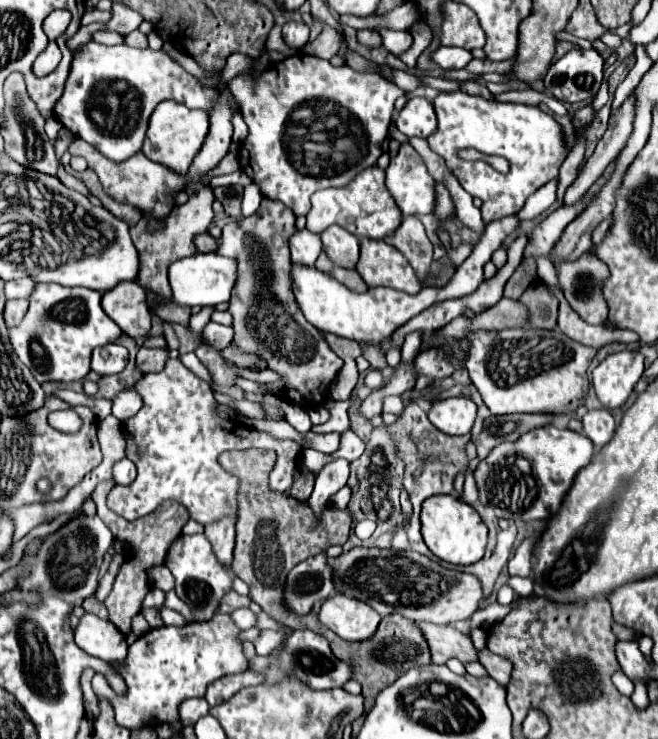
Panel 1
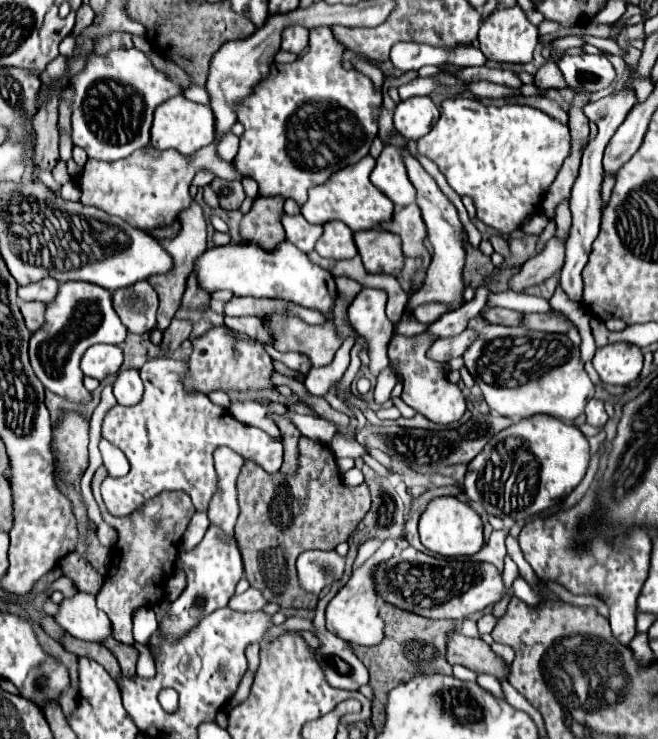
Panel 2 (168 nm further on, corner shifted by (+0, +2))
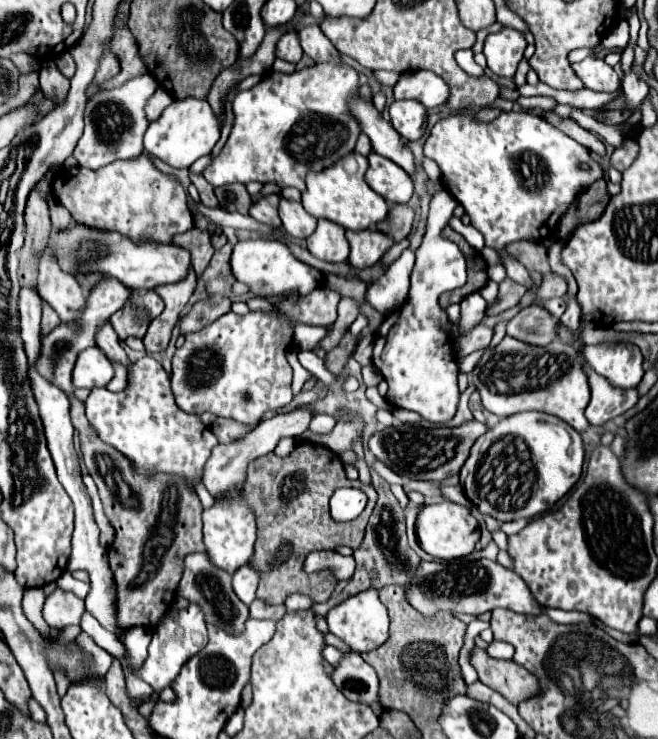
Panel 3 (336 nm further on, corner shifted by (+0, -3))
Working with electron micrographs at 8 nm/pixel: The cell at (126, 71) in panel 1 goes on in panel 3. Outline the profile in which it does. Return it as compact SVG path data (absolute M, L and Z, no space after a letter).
M146 73L128 79L120 87L104 89L98 91L94 97L90 97L84 111L84 123L86 123L84 135L80 137L74 149L78 165L88 169L100 169L118 159L138 157L144 151L142 137L150 125L150 121L146 121L146 101L150 99L150 95L154 95L156 89L158 81L154 81L154 77Z

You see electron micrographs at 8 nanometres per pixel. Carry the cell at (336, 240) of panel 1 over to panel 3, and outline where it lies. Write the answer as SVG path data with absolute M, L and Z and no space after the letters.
M320 219L316 231L306 241L308 241L308 251L322 261L340 263L346 261L350 255L346 229L340 227L338 223L330 223L328 219Z

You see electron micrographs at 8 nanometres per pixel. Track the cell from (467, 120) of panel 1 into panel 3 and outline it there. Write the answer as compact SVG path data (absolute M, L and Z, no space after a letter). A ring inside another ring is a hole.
M526 111L500 113L490 123L476 121L470 113L442 117L424 143L424 157L436 161L444 187L466 209L472 225L492 249L502 249L520 239L548 237L580 187L604 175L584 145L564 135L544 117ZM580 163L588 163L590 169L584 171Z

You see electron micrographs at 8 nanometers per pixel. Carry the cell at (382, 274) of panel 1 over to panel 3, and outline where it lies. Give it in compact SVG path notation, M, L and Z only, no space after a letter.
M366 229L366 231L346 231L348 243L350 243L350 265L356 269L372 267L376 265L384 253L394 245L390 237L376 229Z

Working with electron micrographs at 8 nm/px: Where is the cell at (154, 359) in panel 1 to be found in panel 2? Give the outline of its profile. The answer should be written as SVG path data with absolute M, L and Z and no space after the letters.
M172 320L172 324L164 330L164 338L162 338L162 348L166 350L176 350L182 340L186 340L192 332L192 322L190 320Z

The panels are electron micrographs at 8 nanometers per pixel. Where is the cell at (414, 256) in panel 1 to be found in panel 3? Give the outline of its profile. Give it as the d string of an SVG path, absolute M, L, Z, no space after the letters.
M394 205L388 217L380 223L380 231L390 235L394 241L402 241L410 235L414 223L414 209L408 205Z

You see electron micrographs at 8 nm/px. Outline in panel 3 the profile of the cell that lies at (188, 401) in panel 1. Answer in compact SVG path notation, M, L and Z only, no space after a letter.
M144 357L136 361L124 391L110 393L106 387L96 387L84 405L86 417L96 427L98 437L118 449L138 475L176 475L182 477L192 491L202 481L202 469L212 449L218 445L218 437L202 423L200 415L178 409L172 397L170 377L156 359Z

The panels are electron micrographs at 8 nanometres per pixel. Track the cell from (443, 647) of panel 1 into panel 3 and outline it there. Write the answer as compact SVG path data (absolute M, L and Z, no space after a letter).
M474 647L470 651L470 663L484 685L498 691L514 705L538 693L536 677L514 661L492 659L484 649Z

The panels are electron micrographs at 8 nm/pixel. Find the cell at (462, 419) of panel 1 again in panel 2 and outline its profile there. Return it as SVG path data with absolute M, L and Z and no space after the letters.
M422 332L412 338L402 336L402 334L394 334L388 344L388 358L390 358L390 362L398 364L400 374L402 374L404 390L402 390L400 398L408 406L416 408L428 420L446 426L446 424L452 424L462 418L462 414L466 410L466 400L464 400L462 390L448 380L448 372L444 370L444 368L448 368L448 364L434 362L426 356L426 352L428 352L428 348L432 348L434 340L436 340L436 336L432 336L428 332Z

